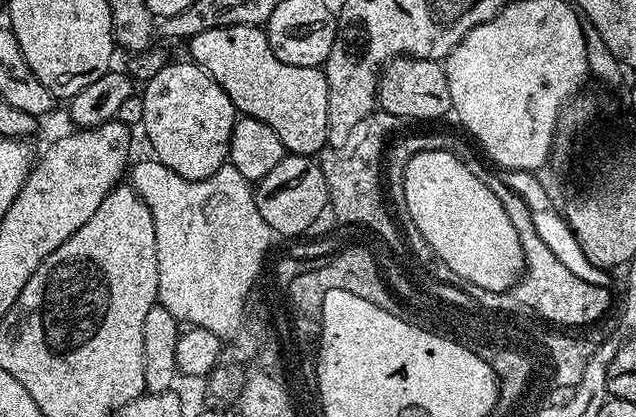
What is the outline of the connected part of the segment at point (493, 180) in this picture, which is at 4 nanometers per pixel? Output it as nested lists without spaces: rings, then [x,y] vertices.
[[[416,132],[413,136],[402,137],[393,148],[391,145],[386,152],[387,199],[393,205],[395,205],[394,203],[396,206],[403,205],[404,168],[410,162],[410,158],[414,158],[414,154],[430,150],[444,150],[454,154],[454,158],[458,158],[458,162],[462,162],[462,166],[466,166],[466,170],[472,168],[474,178],[478,178],[478,182],[483,182],[493,192],[494,198],[498,198],[498,202],[502,202],[502,210],[506,210],[506,215],[510,217],[510,222],[518,233],[518,242],[522,246],[522,254],[524,255],[524,270],[514,288],[516,300],[522,305],[528,306],[535,313],[551,316],[552,323],[568,330],[578,330],[574,328],[580,328],[583,324],[592,324],[595,320],[602,319],[612,304],[611,291],[602,285],[595,285],[586,282],[583,278],[578,278],[578,275],[574,274],[569,267],[558,262],[557,255],[546,246],[545,242],[542,242],[537,231],[534,230],[532,212],[526,202],[502,182],[499,174],[495,171],[492,173],[493,169],[479,155],[476,157],[472,153],[473,145],[467,139],[464,140],[459,140],[456,136],[447,136],[444,132]]]

